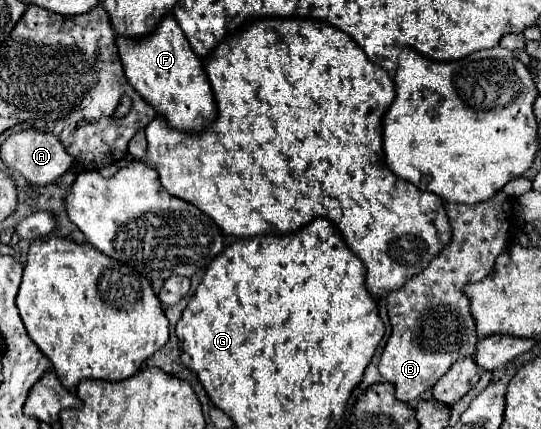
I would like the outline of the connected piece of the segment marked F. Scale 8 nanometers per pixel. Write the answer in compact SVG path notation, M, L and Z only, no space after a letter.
M173 17L163 19L157 35L151 35L151 39L141 39L139 43L123 43L123 39L117 39L117 47L133 89L157 111L157 115L165 117L175 131L197 135L215 121L217 105L205 65L191 51L187 37Z

